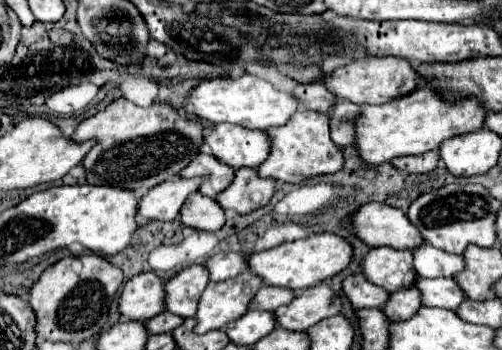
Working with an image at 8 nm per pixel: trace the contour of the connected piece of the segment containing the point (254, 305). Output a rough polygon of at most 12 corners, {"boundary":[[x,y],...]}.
{"boundary":[[262,286],[250,310],[276,310],[296,296],[294,290]]}

